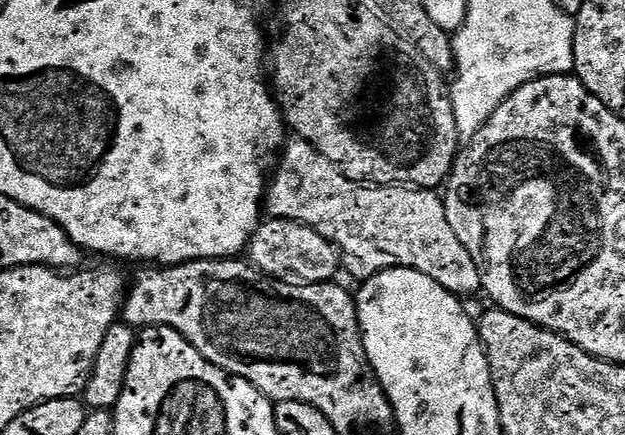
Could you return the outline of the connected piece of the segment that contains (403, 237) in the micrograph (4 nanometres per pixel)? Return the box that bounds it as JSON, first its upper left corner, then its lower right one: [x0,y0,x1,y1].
[263,140,481,296]

